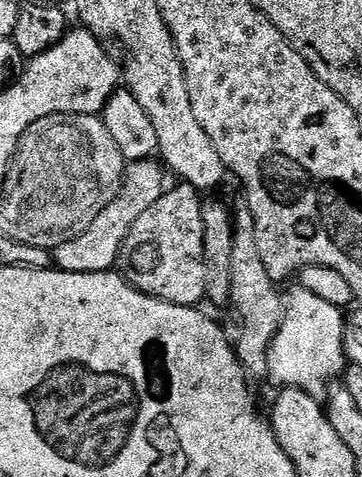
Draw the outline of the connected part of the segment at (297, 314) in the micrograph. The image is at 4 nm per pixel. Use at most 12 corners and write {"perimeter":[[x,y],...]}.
{"perimeter":[[301,286],[269,383],[323,399],[346,369],[345,311]]}

